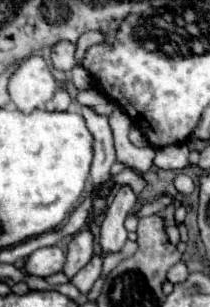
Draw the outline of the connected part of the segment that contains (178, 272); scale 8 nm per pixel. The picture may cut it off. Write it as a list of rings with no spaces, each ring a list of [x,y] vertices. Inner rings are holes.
[[[177,263],[177,265],[173,265],[171,269],[169,269],[169,273],[167,273],[167,279],[175,285],[175,283],[181,283],[181,281],[185,281],[187,279],[187,275],[189,275],[189,271],[187,271],[187,267],[185,267],[185,263]]]

